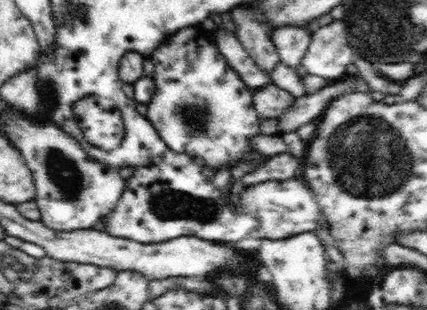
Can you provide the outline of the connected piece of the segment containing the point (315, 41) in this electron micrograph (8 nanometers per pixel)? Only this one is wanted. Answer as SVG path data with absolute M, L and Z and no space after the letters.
M334 20L311 32L310 45L300 65L308 74L333 81L346 75L345 70L352 63L353 52L354 48L347 42L343 21Z

